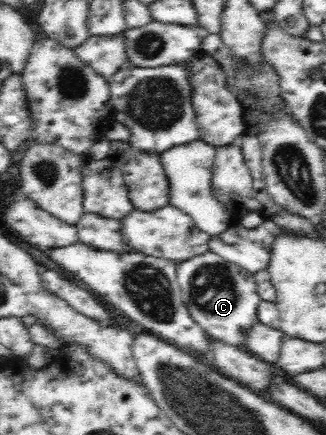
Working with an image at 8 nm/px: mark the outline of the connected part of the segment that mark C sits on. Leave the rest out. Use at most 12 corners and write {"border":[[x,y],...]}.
{"border":[[209,250],[179,263],[191,317],[243,351],[260,323],[253,275]]}

